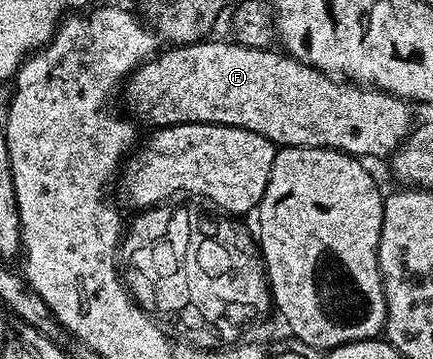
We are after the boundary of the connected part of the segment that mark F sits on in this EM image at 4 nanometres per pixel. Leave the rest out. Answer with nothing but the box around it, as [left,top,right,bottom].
[123,41,414,157]

